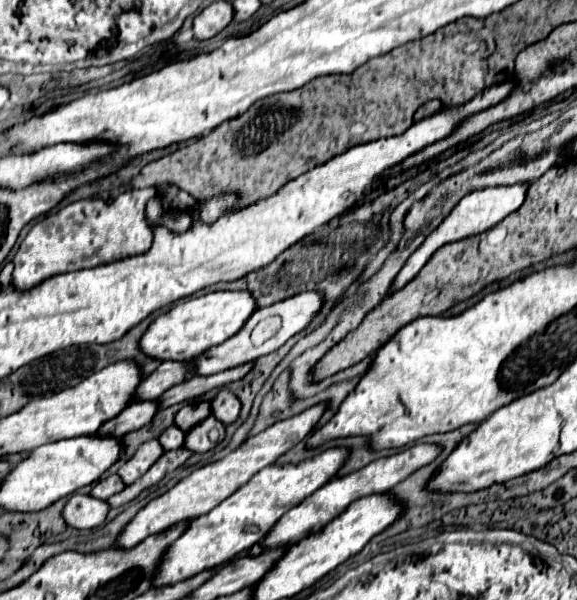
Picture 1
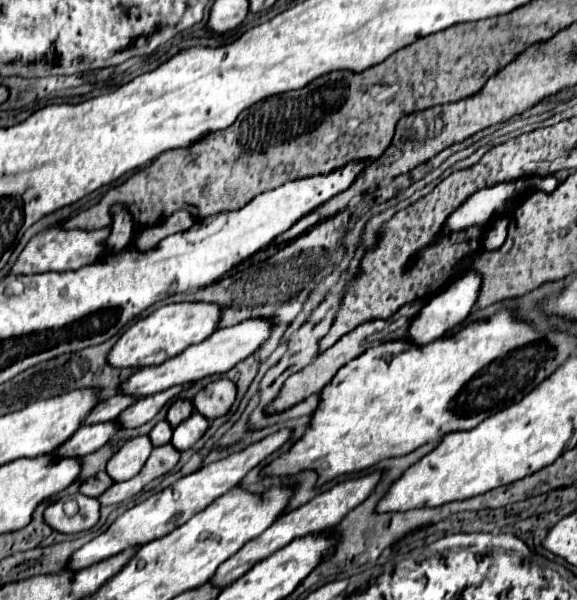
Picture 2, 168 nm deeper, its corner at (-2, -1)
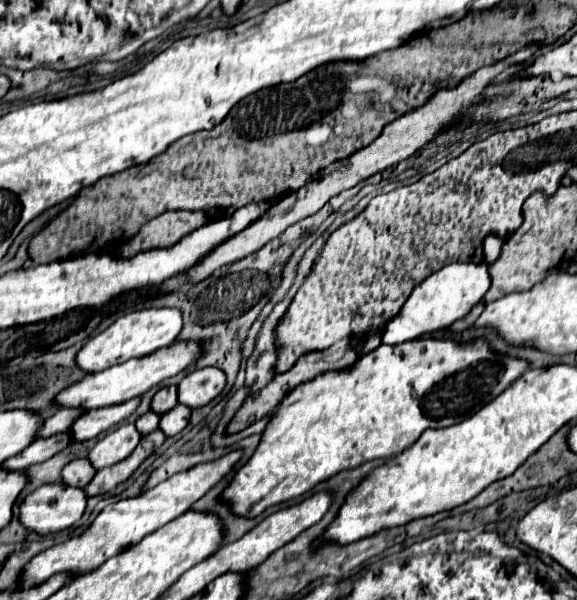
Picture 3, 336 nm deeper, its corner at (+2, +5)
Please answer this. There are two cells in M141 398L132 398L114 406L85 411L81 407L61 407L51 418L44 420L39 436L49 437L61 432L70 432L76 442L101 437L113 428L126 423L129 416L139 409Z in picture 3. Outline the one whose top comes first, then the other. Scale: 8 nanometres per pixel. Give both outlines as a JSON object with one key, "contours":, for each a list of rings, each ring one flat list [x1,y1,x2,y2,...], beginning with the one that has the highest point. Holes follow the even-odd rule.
{"contours":[[[132,398,114,406,91,409,75,420,68,432,72,433,76,442,84,442,101,437,113,428,126,423,129,416,139,409,141,398]],[[61,407,51,418,44,420,43,426,41,426,39,436,49,437,61,432,67,432,78,420,78,417,84,415,85,409,81,407]]]}

